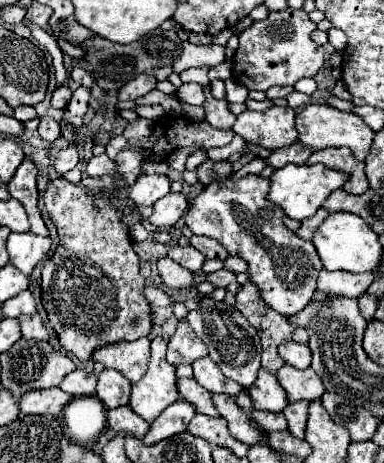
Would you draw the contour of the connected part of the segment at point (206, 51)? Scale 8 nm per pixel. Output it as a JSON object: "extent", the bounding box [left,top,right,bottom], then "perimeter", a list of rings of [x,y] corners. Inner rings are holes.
{"extent":[173,42,226,72],"perimeter":[[[183,42],[183,54],[181,58],[173,64],[173,72],[183,72],[191,66],[217,66],[226,60],[225,48],[217,44],[209,46],[193,46],[191,42]]]}

